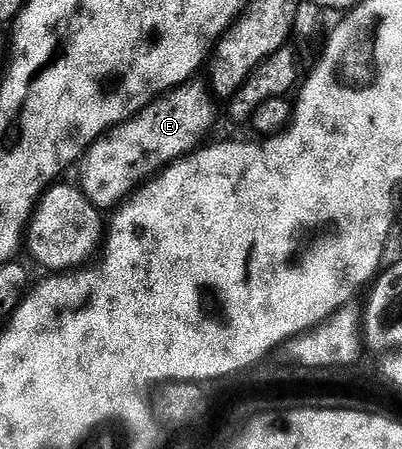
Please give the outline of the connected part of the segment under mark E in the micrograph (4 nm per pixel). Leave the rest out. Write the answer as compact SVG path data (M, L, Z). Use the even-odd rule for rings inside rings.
M187 84L163 94L147 110L129 122L114 127L82 156L80 188L99 211L110 212L126 201L140 184L155 177L163 168L199 149L214 126L212 94L205 85Z

